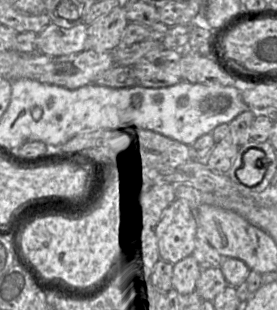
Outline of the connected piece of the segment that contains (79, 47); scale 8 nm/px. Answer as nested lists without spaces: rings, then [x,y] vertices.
[[[50,23],[36,37],[36,52],[48,56],[76,54],[86,49],[87,27],[79,23],[71,28],[62,28]]]

